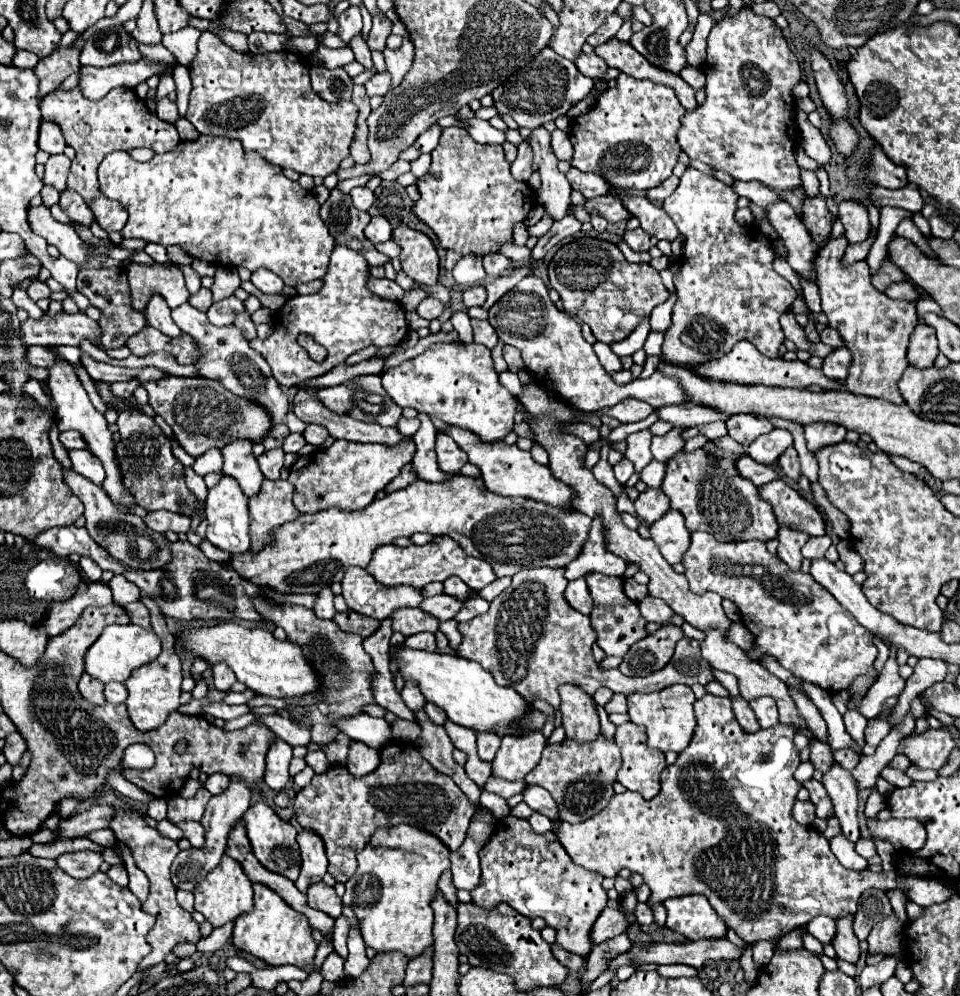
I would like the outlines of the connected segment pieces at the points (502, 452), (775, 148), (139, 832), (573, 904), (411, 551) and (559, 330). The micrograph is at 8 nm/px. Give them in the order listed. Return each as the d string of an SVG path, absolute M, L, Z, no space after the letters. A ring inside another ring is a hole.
M449 426L449 428L443 428L443 430L437 430L437 432L443 432L443 434L449 434L457 446L469 456L469 462L479 466L481 470L481 478L487 486L489 492L493 494L499 494L499 496L509 496L509 498L531 498L531 500L539 500L539 502L547 502L551 506L559 506L563 510L573 510L571 506L571 500L575 496L575 492L555 480L551 476L551 470L547 466L541 466L537 464L529 452L517 448L517 446L507 446L505 442L497 442L497 444L483 444L473 432L465 430L465 428L459 428L459 426Z
M743 8L733 18L723 18L713 26L707 38L707 62L703 70L707 76L707 98L695 110L685 112L681 118L681 130L677 134L681 150L689 158L697 158L715 170L727 172L733 180L757 180L773 188L787 204L793 206L797 218L801 218L801 200L805 198L805 190L801 188L801 174L795 162L799 134L793 120L795 100L791 94L793 86L801 80L801 68L781 30L771 18L757 16L751 8Z
M107 790L107 792L101 792L95 796L95 802L97 804L109 804L115 808L115 816L113 820L109 822L109 830L113 832L115 840L123 842L131 854L133 854L133 860L135 860L135 866L147 874L149 878L149 898L141 904L141 908L147 912L147 914L153 914L157 918L155 926L151 928L149 932L149 946L151 946L151 952L149 956L145 956L145 960L141 960L141 966L137 966L137 972L139 970L145 970L153 964L159 964L165 960L165 956L173 950L175 944L179 942L197 942L201 936L199 936L199 924L191 918L191 914L187 910L183 910L177 900L175 900L175 886L171 882L171 864L175 860L175 856L179 854L179 846L175 840L171 838L165 838L161 836L155 828L147 826L145 822L145 816L139 814L137 810L133 810L127 802L123 802L113 790Z
M503 818L481 852L481 870L481 884L471 892L477 906L489 910L505 902L527 918L541 916L547 926L557 930L559 948L589 956L593 948L589 930L607 902L607 892L601 886L603 876L573 864L553 832L535 834L527 820Z
M439 536L433 538L429 544L423 546L379 546L373 552L371 562L367 568L377 582L385 586L413 586L413 588L423 588L429 582L445 582L449 576L459 576L471 590L481 590L487 584L491 584L497 576L493 576L493 568L485 560L477 560L473 556L467 556L457 542L449 536Z
M537 276L523 278L497 304L493 304L489 308L489 322L497 330L499 338L505 340L505 344L515 346L521 352L525 366L533 374L541 376L549 390L555 390L561 400L567 400L583 412L597 412L601 408L609 408L629 396L643 400L653 408L661 408L665 404L683 404L689 400L679 380L665 376L659 370L653 372L647 380L637 378L625 386L615 384L599 364L593 346L587 344L587 340L583 338L581 324L567 312L561 312L549 300L547 286Z

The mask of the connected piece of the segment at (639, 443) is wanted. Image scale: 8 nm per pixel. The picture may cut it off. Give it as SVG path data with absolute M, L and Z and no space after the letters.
M641 430L641 432L635 432L635 434L629 434L627 436L627 452L625 452L625 458L629 458L633 464L635 464L635 472L639 474L649 462L651 462L651 450L649 450L649 444L651 444L651 432L649 430Z

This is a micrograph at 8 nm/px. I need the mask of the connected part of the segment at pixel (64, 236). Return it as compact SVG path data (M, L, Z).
M29 206L27 220L37 236L43 236L47 244L53 244L65 258L73 260L75 264L83 264L87 258L91 258L91 254L95 254L95 248L83 244L73 226L57 222L47 206Z

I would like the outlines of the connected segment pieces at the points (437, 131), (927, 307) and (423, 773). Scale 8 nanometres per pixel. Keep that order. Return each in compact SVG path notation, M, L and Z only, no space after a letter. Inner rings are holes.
M433 124L427 132L423 132L417 142L415 142L415 148L419 148L421 152L433 152L437 142L439 142L439 136L441 136L441 126Z
M930 297L919 299L916 302L916 311L920 319L928 312L934 312L939 316L943 316L943 312L939 305Z
M393 740L383 746L379 752L381 764L375 768L373 774L363 776L361 780L353 778L345 766L331 766L327 772L313 776L311 784L297 792L293 808L297 814L297 820L303 828L311 828L317 834L321 834L325 846L327 846L327 858L329 858L329 874L337 882L347 882L355 868L355 856L365 848L367 840L371 838L373 830L379 826L391 828L397 824L411 824L417 828L423 828L427 832L433 832L449 850L457 850L463 840L465 832L469 828L469 820L475 814L475 806L467 800L467 796L459 790L459 786L445 774L437 772L421 754L413 748L413 744L407 744L403 740Z

